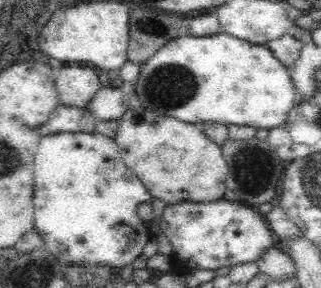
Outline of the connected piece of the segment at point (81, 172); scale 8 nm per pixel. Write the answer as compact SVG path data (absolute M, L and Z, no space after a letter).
M77 131L76 133L59 133L43 136L39 142L39 148L35 152L35 160L33 160L33 176L35 176L35 186L33 186L33 202L35 202L35 230L41 234L45 249L47 249L55 258L59 259L65 266L109 266L112 268L122 269L129 266L137 258L145 244L153 237L150 232L148 223L146 223L139 215L137 208L140 203L151 203L151 193L142 183L142 180L122 161L120 157L120 148L115 139L109 138L97 131L91 133L88 131Z

